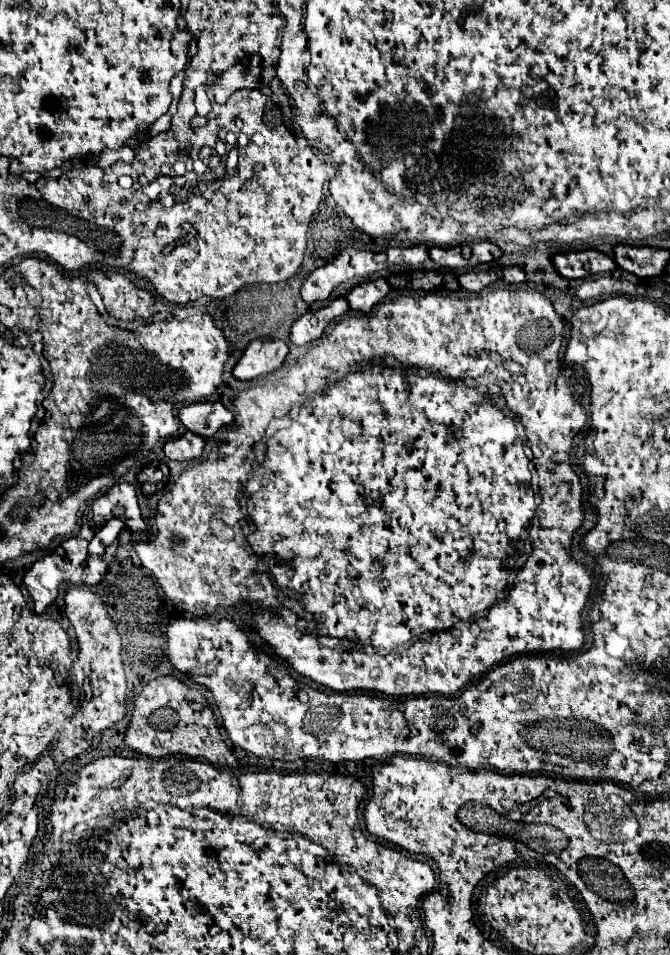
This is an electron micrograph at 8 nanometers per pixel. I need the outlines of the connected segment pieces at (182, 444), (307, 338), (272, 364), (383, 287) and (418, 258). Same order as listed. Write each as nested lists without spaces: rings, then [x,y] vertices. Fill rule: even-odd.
[[[185,432],[183,436],[179,436],[179,438],[175,438],[175,440],[169,440],[169,442],[163,446],[163,452],[165,452],[165,456],[171,458],[171,460],[189,462],[189,460],[201,458],[203,446],[205,446],[203,436],[193,434],[193,432]]]
[[[307,312],[303,316],[299,316],[293,326],[291,326],[291,332],[289,332],[289,340],[297,346],[305,346],[305,344],[311,344],[315,340],[321,338],[323,334],[323,328],[325,324],[323,322],[313,322],[313,314]]]
[[[273,338],[251,340],[243,350],[239,362],[235,364],[233,376],[239,380],[251,380],[259,378],[261,374],[273,372],[283,364],[287,352],[289,348],[287,342],[283,340],[273,340]]]
[[[379,278],[375,282],[363,282],[357,284],[353,290],[349,290],[345,294],[345,300],[349,304],[351,310],[361,310],[361,312],[369,312],[379,300],[383,300],[389,294],[389,284],[385,278]]]
[[[411,246],[411,248],[403,248],[401,250],[401,260],[405,262],[405,264],[409,264],[409,266],[417,266],[417,264],[421,264],[423,260],[427,260],[429,256],[427,256],[427,246]]]

